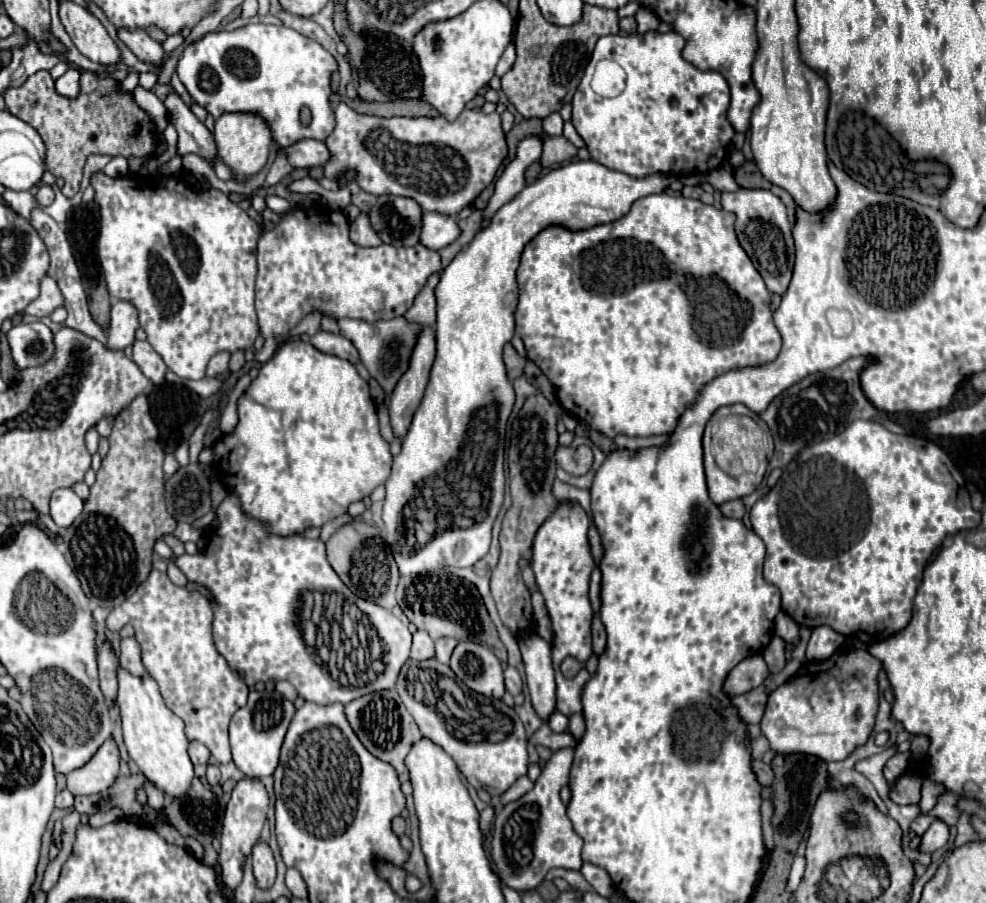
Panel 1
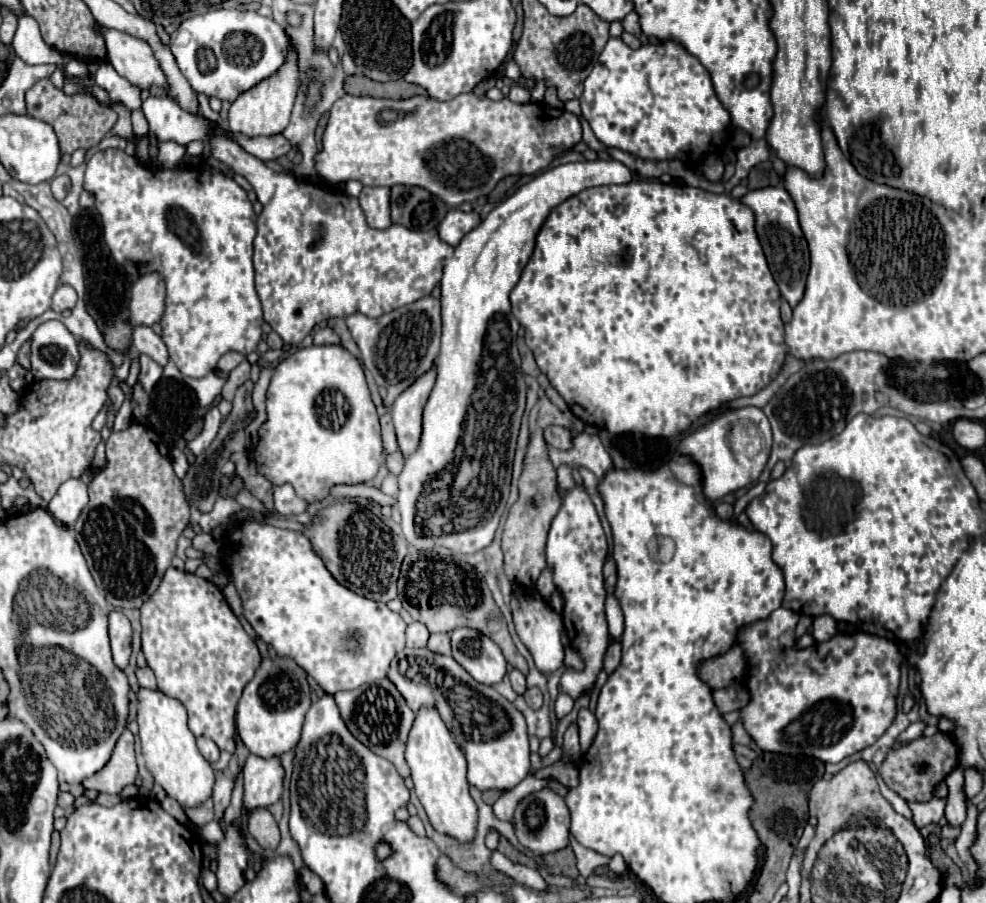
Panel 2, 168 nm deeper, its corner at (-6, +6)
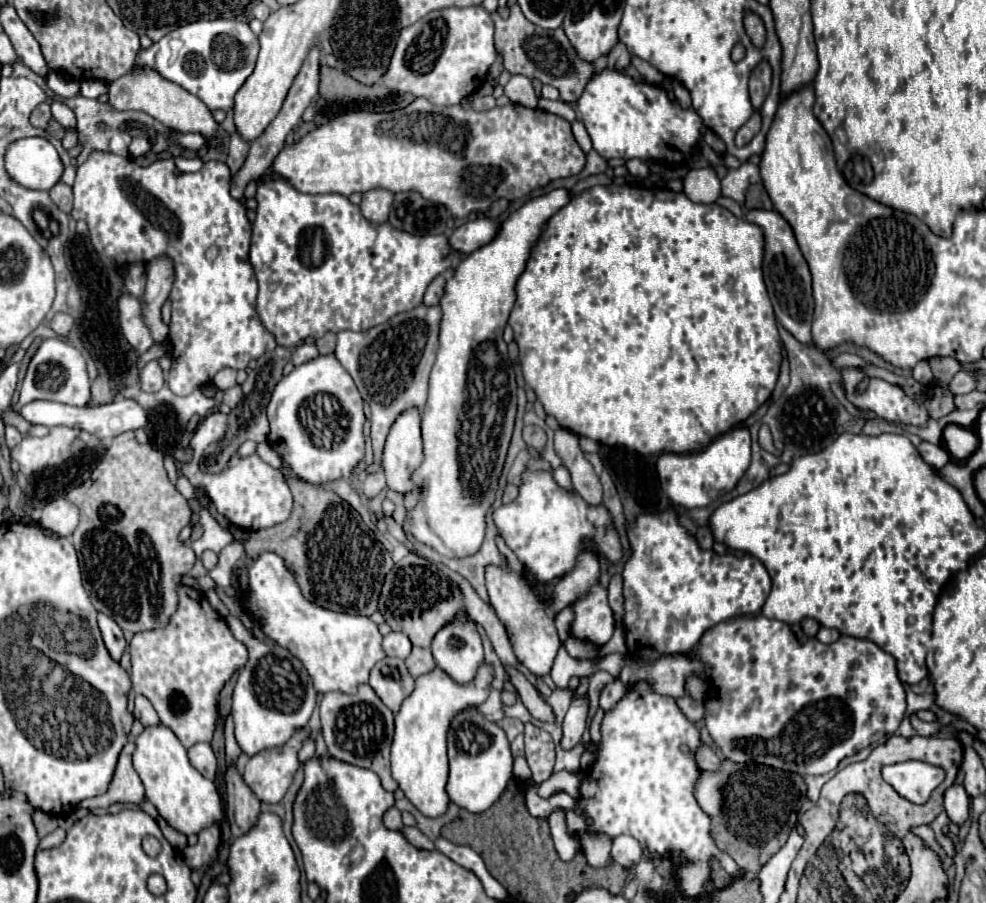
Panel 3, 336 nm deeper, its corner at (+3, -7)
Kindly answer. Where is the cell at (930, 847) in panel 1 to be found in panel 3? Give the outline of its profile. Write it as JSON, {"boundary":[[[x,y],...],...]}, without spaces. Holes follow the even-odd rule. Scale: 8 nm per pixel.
{"boundary":[[[953,784],[951,788],[945,790],[943,806],[949,820],[957,826],[961,826],[969,818],[969,796],[961,784]]]}

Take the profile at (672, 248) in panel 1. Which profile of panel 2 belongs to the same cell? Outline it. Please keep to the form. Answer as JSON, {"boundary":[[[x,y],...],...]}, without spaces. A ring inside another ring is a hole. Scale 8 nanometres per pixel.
{"boundary":[[[634,179],[626,185],[590,187],[552,209],[550,217],[538,233],[534,253],[526,269],[522,271],[522,277],[514,287],[510,301],[512,313],[526,329],[526,345],[534,353],[540,371],[548,377],[550,385],[560,393],[560,397],[568,403],[570,411],[580,421],[606,429],[614,435],[642,433],[646,437],[668,439],[684,433],[684,429],[690,429],[692,423],[696,423],[708,411],[714,411],[720,403],[756,395],[778,377],[786,357],[784,323],[780,319],[782,297],[770,273],[754,223],[754,211],[726,193],[716,195],[696,187],[674,187],[642,179]]]}

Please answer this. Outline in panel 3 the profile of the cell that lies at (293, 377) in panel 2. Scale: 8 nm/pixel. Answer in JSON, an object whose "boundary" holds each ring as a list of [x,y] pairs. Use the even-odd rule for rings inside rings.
{"boundary":[[[335,354],[319,356],[315,360],[295,366],[287,376],[283,376],[277,382],[271,394],[271,400],[267,404],[267,418],[271,426],[267,442],[297,478],[315,486],[327,486],[339,478],[351,478],[353,468],[365,458],[365,436],[363,436],[365,414],[363,414],[363,400],[357,392],[357,386],[349,376],[349,372],[337,362]],[[315,394],[333,394],[341,404],[341,408],[345,410],[345,414],[349,416],[349,432],[345,432],[345,436],[339,438],[339,442],[333,440],[331,448],[315,446],[299,422],[299,406],[309,396],[315,396]]]}

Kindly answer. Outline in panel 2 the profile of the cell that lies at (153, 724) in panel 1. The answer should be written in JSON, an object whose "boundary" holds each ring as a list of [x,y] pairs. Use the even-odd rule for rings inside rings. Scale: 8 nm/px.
{"boundary":[[[140,689],[138,693],[138,725],[140,725],[140,747],[146,769],[154,775],[154,781],[182,807],[198,807],[212,797],[214,769],[200,755],[196,737],[186,725],[186,709],[180,701],[166,697],[162,691]]]}

